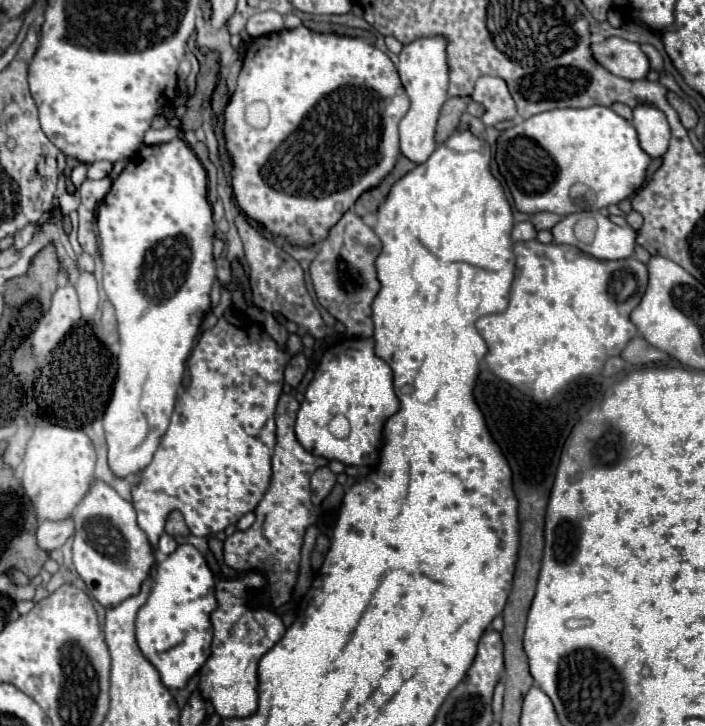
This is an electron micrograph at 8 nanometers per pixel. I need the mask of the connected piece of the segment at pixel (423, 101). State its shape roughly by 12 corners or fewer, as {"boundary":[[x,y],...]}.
{"boundary":[[444,35],[400,51],[402,155],[422,163],[448,99]]}

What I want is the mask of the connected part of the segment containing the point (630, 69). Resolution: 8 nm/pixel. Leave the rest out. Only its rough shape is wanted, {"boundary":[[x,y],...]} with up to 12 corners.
{"boundary":[[610,37],[592,45],[610,73],[644,79],[650,61],[638,43]]}

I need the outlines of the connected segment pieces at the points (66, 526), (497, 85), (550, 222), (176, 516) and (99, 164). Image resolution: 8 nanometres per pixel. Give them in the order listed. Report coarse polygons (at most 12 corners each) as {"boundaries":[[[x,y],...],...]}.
{"boundaries":[[[74,519],[42,521],[38,545],[62,547],[74,533]],[[482,75],[472,99],[486,107],[484,125],[516,117],[504,79]],[[556,213],[532,215],[534,227],[552,229],[562,217]],[[172,511],[166,519],[168,535],[190,533],[180,511]],[[110,161],[88,167],[88,179],[102,179],[112,171]]]}

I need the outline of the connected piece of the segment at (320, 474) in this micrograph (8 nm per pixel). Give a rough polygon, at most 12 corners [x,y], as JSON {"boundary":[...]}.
{"boundary":[[328,467],[312,475],[312,503],[320,505],[336,483]]}

